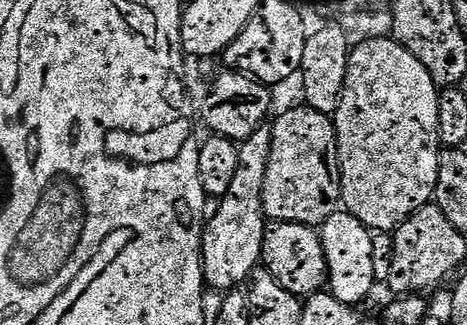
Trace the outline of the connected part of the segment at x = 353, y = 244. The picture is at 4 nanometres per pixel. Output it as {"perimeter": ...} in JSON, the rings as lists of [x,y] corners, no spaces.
{"perimeter":[[[347,209],[336,210],[333,216],[329,216],[321,223],[321,237],[323,251],[327,257],[329,290],[334,294],[338,302],[344,302],[346,306],[358,307],[371,294],[375,286],[375,238],[376,235],[357,216],[353,216]]]}

